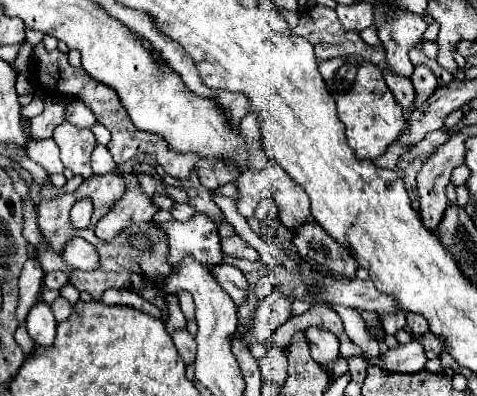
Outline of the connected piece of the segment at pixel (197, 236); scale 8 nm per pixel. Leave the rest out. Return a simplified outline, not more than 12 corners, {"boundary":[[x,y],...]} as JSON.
{"boundary":[[197,211],[161,223],[173,273],[187,255],[209,271],[223,263],[217,225]]}

